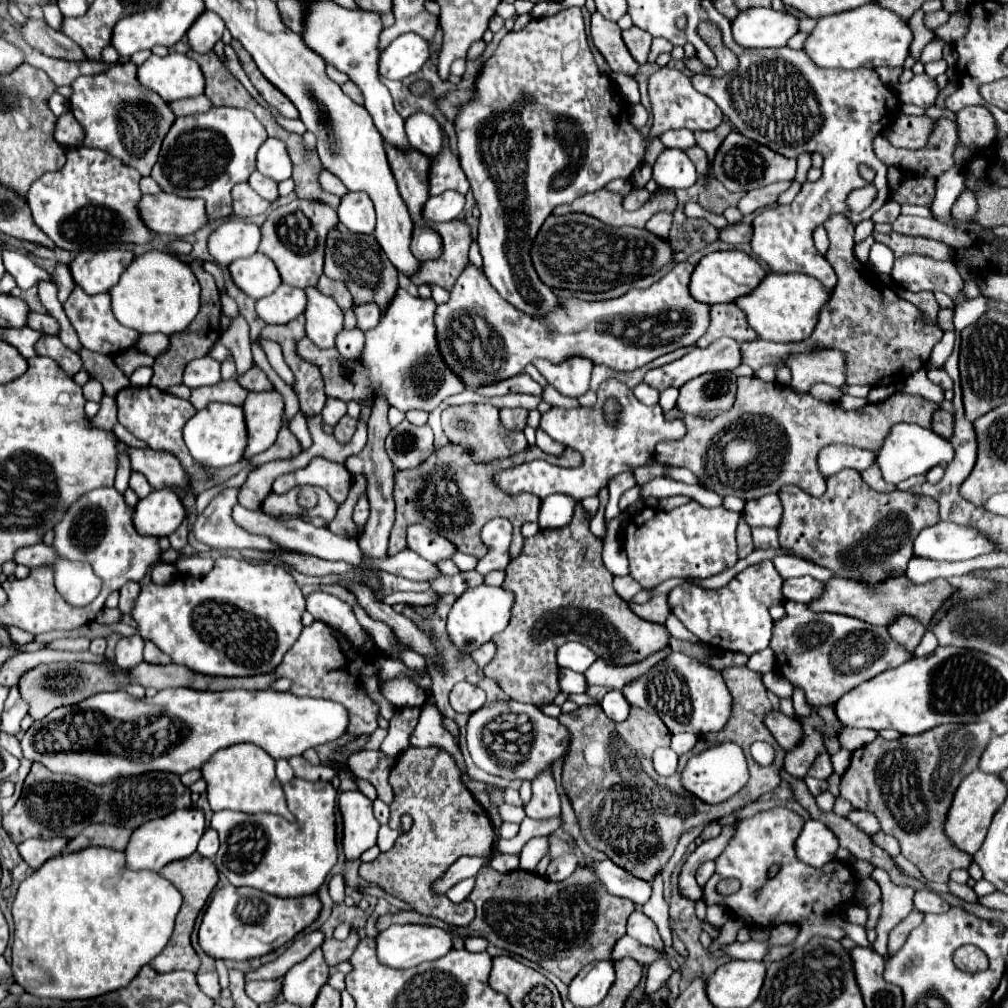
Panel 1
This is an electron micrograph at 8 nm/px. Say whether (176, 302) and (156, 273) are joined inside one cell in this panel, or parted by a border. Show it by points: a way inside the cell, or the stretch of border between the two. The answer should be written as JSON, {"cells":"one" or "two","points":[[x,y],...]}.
{"cells":"one","points":[[167,288]]}

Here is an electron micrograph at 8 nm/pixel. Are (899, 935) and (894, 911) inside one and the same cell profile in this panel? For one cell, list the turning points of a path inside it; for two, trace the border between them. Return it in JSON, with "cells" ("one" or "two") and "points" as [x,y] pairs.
{"cells":"two","points":[[890,956],[888,938],[891,931],[914,908]]}

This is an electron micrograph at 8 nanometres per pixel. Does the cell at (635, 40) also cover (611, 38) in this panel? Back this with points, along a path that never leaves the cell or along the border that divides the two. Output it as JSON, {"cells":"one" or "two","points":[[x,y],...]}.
{"cells":"two","points":[[622,31],[622,38],[629,53],[635,59],[636,64],[639,64],[642,68]]}

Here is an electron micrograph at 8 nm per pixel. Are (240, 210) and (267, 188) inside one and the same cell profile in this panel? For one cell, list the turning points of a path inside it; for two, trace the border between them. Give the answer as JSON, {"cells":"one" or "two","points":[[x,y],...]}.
{"cells":"two","points":[[248,182],[249,185],[261,197],[263,197],[263,199],[272,202]]}

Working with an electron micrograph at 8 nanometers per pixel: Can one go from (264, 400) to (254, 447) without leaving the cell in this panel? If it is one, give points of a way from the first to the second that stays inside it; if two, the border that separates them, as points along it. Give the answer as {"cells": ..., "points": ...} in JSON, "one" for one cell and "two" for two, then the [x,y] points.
{"cells":"one","points":[[264,423]]}

